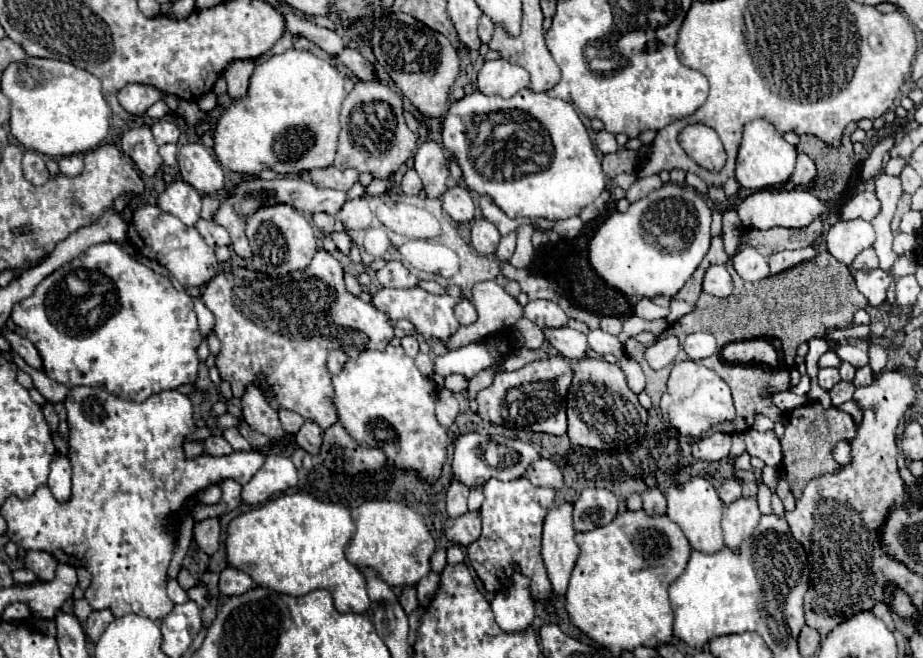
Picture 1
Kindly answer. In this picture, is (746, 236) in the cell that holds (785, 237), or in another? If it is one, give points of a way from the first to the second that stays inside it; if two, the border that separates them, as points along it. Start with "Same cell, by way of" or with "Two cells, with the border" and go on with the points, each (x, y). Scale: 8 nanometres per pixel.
Same cell, by way of (765, 241)

